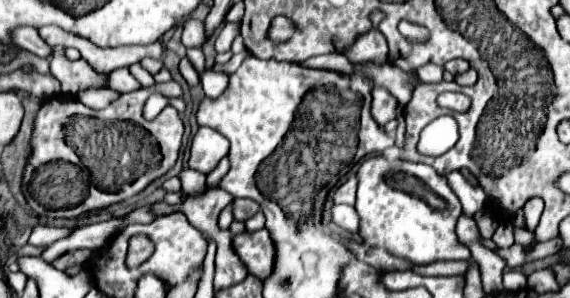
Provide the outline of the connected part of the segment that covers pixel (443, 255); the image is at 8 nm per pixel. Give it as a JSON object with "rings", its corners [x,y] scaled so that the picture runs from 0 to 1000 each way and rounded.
{"rings":[[[649,523],[632,544],[628,671],[635,812],[653,832],[670,832],[688,859],[712,866],[726,886],[754,886],[765,872],[825,872],[825,832],[807,819],[800,745],[811,718],[804,658],[786,624],[782,597],[761,584],[754,557],[705,537],[677,537]]]}

